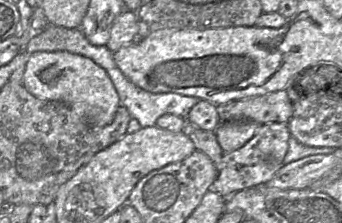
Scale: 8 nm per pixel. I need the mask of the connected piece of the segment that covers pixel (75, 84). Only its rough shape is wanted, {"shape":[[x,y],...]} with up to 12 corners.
{"shape":[[67,51],[32,53],[23,85],[92,126],[121,105],[107,72]]}

